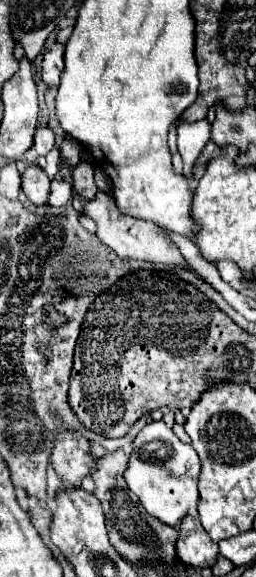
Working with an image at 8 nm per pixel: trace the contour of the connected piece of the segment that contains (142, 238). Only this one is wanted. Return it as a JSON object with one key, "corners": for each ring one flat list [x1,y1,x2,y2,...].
{"corners":[[99,190,97,196,93,200,85,200,81,198,77,192,73,192,73,198,77,198,83,206,83,212,95,220,97,224,97,238,109,246,113,252,117,252,119,256,129,256,129,258,137,258,137,260,149,260,153,264,157,264,159,268,169,268,173,264,179,264,183,268,189,268,189,264,185,262,185,258,181,256,179,248,175,246,175,242,171,238,167,238,153,222,145,222,145,220,135,220,131,216,125,216,119,212,113,196,109,192]]}

